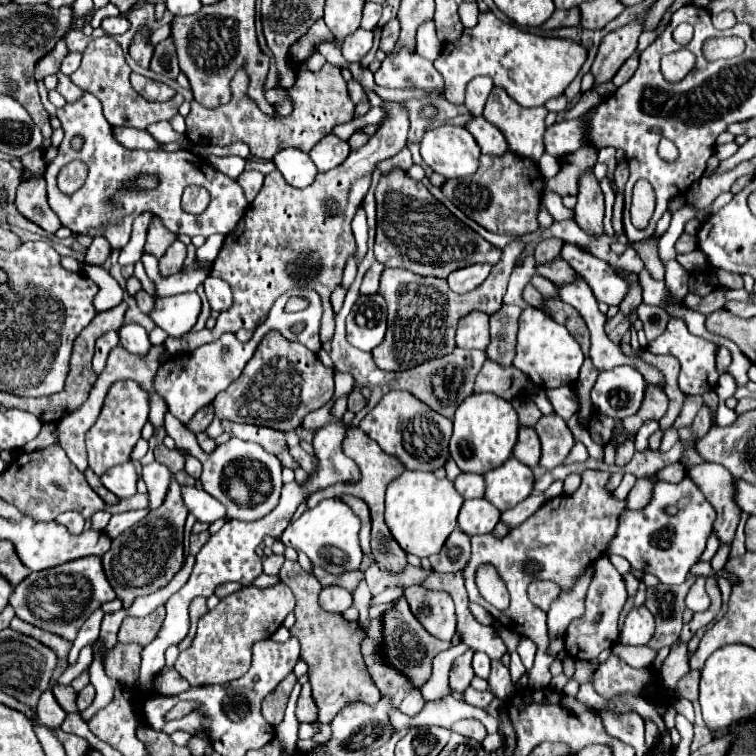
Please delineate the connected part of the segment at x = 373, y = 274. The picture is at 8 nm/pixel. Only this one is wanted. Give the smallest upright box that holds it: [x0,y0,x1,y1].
[360,261,384,295]

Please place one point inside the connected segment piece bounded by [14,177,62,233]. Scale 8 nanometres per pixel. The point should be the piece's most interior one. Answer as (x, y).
(32, 200)

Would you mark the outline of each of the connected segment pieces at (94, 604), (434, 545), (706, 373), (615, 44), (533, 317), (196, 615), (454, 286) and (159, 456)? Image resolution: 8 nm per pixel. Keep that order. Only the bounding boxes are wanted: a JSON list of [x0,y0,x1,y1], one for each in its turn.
[[10,555,116,641],[386,471,464,557],[648,317,718,395],[590,13,646,85],[514,309,584,389],[178,597,209,651],[448,265,490,293],[154,443,185,473]]

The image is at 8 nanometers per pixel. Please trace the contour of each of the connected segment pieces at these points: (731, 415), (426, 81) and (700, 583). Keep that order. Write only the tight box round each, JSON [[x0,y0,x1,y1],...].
[[716,403,736,427],[374,49,442,89],[686,577,710,613]]

